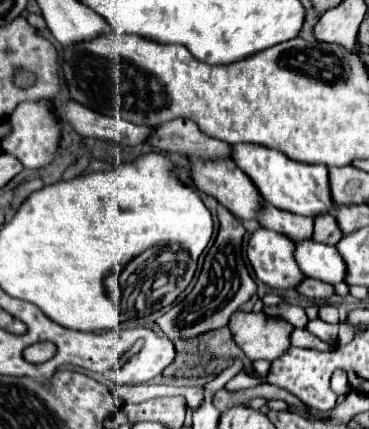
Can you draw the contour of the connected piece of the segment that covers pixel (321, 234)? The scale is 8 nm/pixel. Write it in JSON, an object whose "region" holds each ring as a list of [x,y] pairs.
{"region":[[[317,216],[315,234],[313,234],[315,242],[335,246],[337,240],[341,240],[341,238],[343,238],[343,232],[341,232],[335,216]]]}

